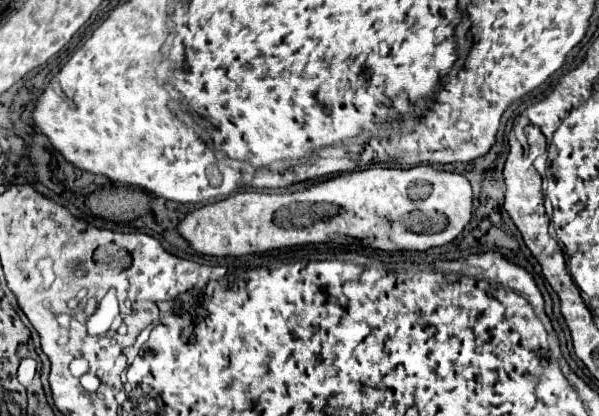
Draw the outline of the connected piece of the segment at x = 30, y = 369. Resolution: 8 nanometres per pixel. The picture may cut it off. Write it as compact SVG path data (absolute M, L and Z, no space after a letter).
M24 358L20 362L20 368L18 368L18 382L28 386L32 382L34 374L36 374L36 362L32 358Z

